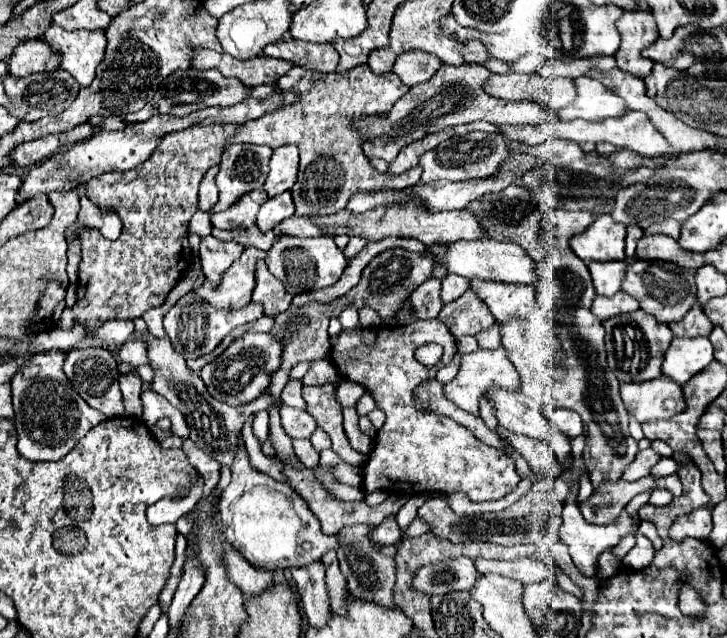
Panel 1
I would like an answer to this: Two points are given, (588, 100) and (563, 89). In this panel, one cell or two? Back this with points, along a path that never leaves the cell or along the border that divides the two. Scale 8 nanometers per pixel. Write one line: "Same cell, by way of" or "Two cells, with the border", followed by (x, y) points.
Two cells, with the border (549, 109), (562, 109), (568, 107), (574, 100), (576, 100), (577, 92), (575, 89), (575, 79)

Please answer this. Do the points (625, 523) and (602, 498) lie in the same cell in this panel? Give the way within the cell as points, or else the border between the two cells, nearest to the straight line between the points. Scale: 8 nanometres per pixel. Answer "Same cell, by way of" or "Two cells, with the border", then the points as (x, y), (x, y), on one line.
Two cells, with the border (582, 512), (584, 518), (590, 524), (612, 525), (613, 521), (616, 521), (616, 518), (620, 515), (620, 512), (622, 512), (623, 509), (625, 509)

